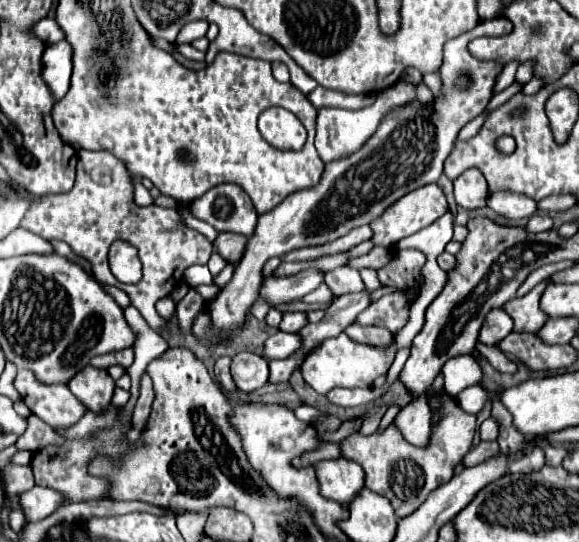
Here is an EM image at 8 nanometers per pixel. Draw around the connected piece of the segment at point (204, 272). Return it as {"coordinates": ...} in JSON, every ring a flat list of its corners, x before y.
{"coordinates":[[206,265,188,267,188,269,184,271,184,281,186,281,190,287,202,285,202,283,206,283,206,285,212,285,212,283,214,283,214,279,212,279,212,275,210,275,210,271,208,271]]}

